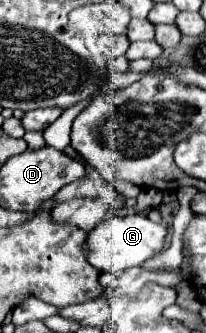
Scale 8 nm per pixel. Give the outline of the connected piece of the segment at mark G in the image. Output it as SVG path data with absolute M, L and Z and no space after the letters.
M141 213L111 215L111 217L107 215L105 219L99 221L99 225L95 229L91 229L91 233L87 233L83 249L85 249L87 261L93 267L97 267L99 271L109 271L113 275L121 275L125 269L141 265L143 261L147 261L149 257L159 253L163 249L165 235L167 235L167 229L163 225L149 221Z

